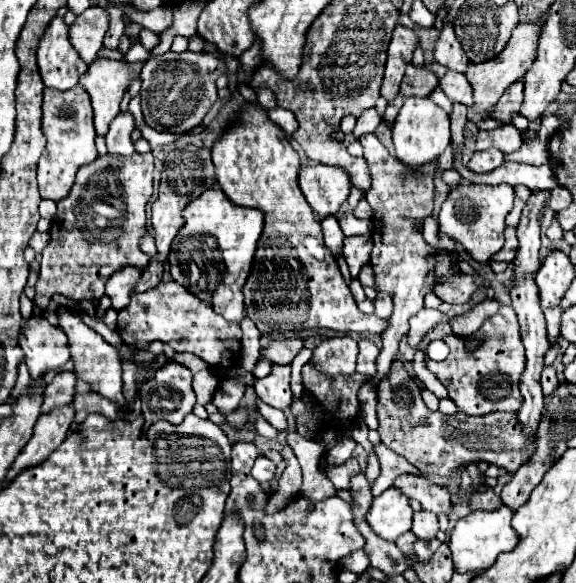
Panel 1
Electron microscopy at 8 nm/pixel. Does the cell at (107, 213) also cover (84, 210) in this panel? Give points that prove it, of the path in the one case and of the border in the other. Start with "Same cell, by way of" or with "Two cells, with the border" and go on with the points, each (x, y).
Same cell, by way of (96, 207)

